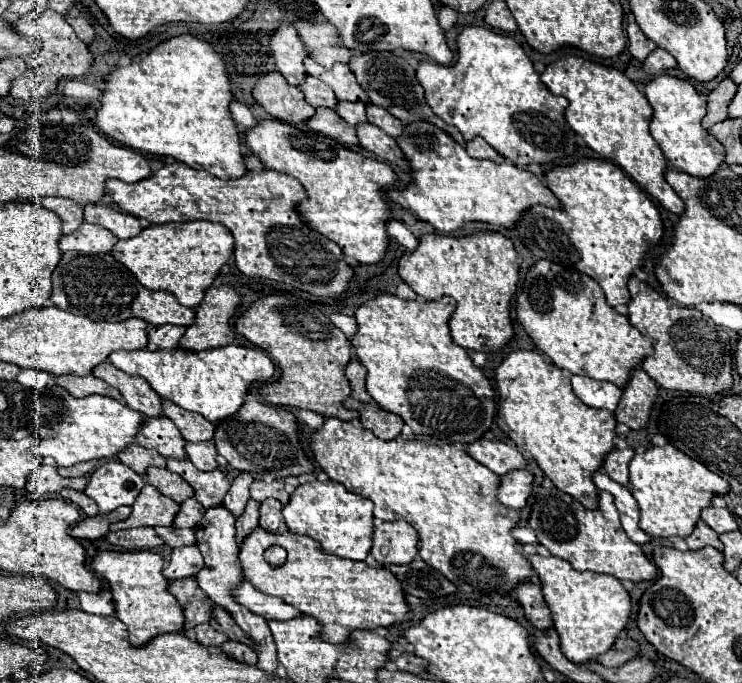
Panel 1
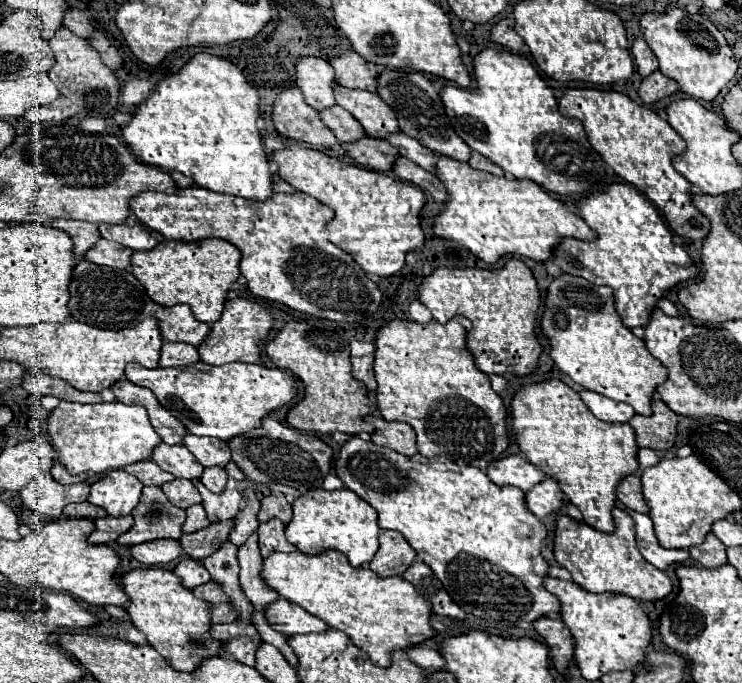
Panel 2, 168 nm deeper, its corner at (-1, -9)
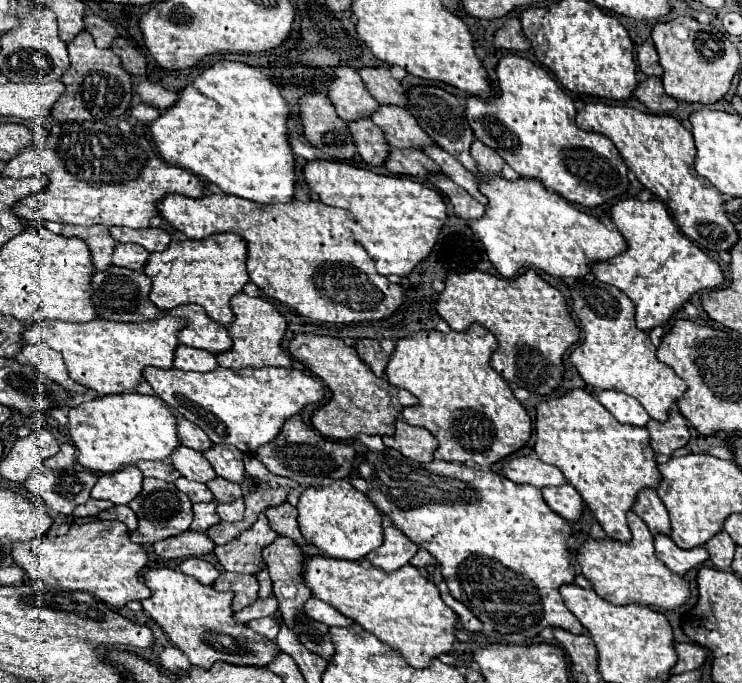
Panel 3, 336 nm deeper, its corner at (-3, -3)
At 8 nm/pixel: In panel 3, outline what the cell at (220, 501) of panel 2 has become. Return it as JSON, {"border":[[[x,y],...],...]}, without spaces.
{"border":[[[234,500],[232,504],[218,504],[216,512],[226,522],[240,522],[244,518],[244,500]]]}

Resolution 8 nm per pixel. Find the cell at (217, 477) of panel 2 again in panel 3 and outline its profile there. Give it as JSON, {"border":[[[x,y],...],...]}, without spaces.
{"border":[[[214,478],[208,482],[208,488],[212,490],[218,504],[230,504],[232,500],[238,500],[242,496],[242,490],[238,484],[232,484],[224,478]]]}

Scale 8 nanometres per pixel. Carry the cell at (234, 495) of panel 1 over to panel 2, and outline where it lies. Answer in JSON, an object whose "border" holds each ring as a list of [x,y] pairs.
{"border":[[[246,488],[244,500],[246,500],[246,506],[234,516],[234,530],[230,530],[230,542],[236,546],[242,546],[246,538],[258,528],[258,518],[256,518],[258,508],[260,508],[258,498],[250,488]]]}

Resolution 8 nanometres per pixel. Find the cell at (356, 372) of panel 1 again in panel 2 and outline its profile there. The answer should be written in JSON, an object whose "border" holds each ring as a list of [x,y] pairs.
{"border":[[[372,354],[352,358],[352,374],[356,380],[362,380],[370,392],[376,390],[376,380],[374,380],[374,372],[372,372]]]}

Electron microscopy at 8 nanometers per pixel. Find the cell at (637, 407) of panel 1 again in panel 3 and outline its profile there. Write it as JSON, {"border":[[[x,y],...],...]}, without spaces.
{"border":[[[676,410],[670,412],[668,422],[660,424],[656,420],[650,420],[646,428],[650,432],[650,446],[654,448],[656,454],[672,456],[674,450],[686,446],[690,440],[688,420],[684,420],[684,416],[678,414]]]}

